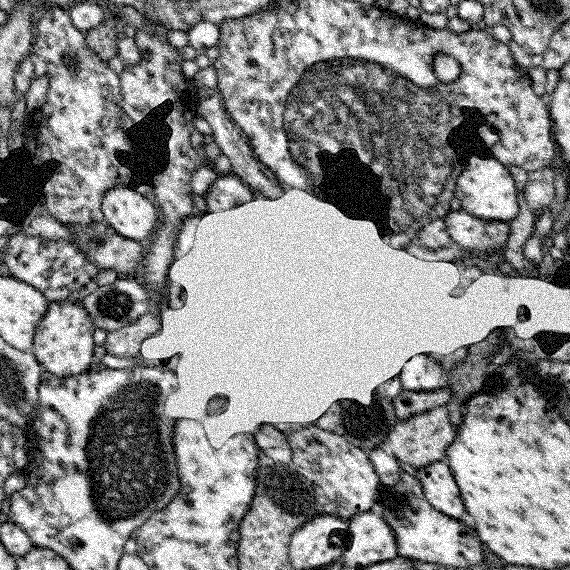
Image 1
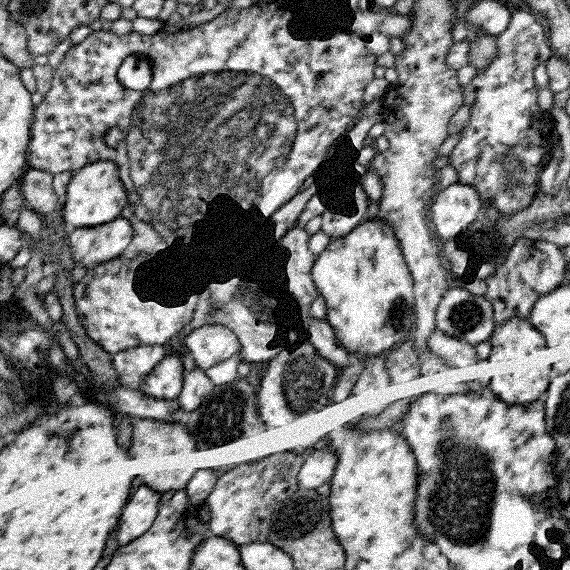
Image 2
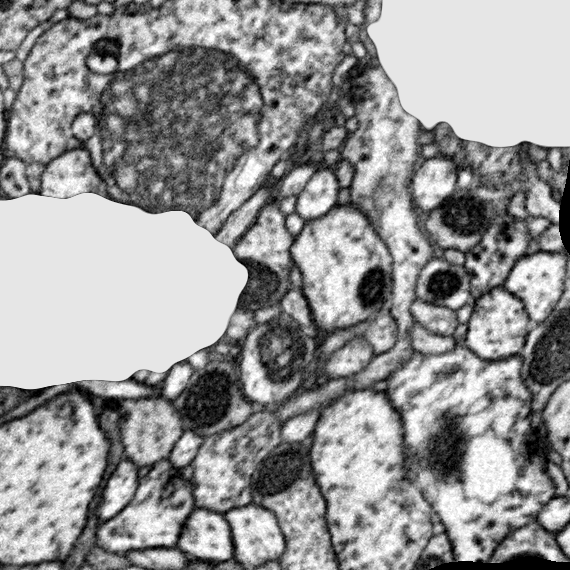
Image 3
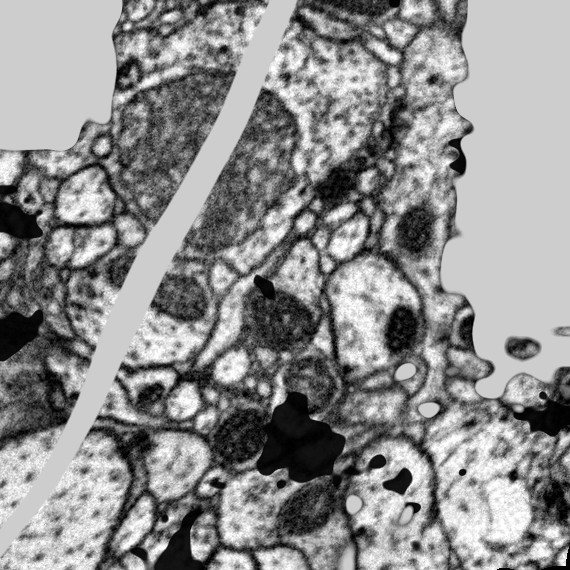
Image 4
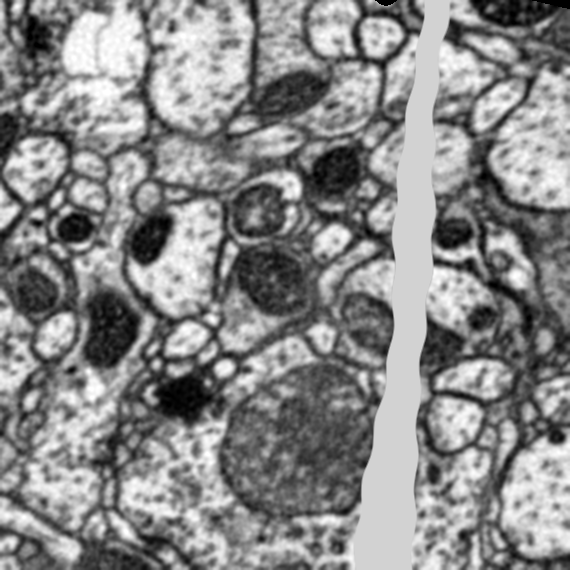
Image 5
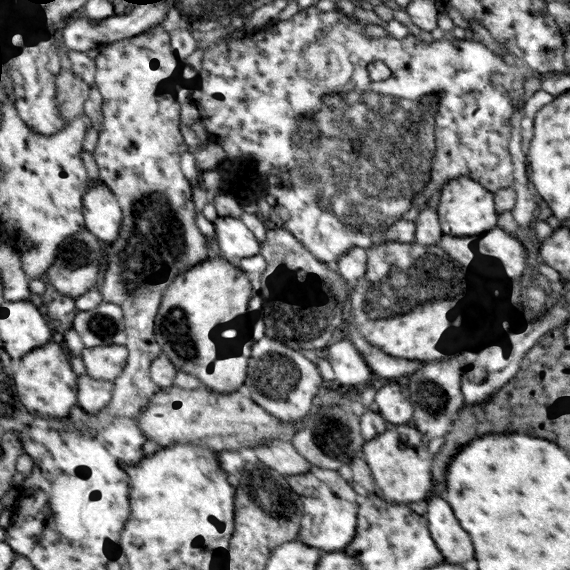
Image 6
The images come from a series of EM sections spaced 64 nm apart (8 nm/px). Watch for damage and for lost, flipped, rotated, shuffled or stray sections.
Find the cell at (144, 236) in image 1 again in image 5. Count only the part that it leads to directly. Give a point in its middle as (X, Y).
(54, 335)

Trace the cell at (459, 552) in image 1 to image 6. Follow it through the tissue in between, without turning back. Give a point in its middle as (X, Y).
(394, 544)

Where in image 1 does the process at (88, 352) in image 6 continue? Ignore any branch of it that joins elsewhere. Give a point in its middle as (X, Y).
(126, 342)

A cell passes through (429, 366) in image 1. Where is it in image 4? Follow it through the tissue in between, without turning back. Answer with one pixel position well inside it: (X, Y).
(183, 403)

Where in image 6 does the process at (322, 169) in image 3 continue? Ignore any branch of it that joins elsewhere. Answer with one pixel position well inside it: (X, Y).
(235, 240)

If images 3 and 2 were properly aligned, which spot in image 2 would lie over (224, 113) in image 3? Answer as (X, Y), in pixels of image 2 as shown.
(254, 136)

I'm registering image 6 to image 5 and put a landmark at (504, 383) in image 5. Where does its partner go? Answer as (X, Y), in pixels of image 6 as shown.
(508, 255)

